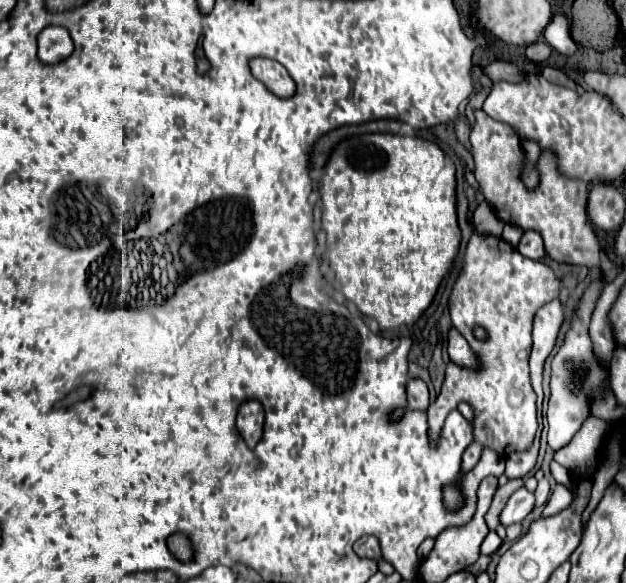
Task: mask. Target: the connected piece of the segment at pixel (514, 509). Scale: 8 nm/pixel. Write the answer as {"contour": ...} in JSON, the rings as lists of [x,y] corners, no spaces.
{"contour":[[[522,487],[522,489],[518,489],[508,499],[508,503],[506,503],[506,507],[504,507],[502,515],[500,515],[500,523],[504,527],[514,525],[514,523],[520,523],[532,511],[532,507],[534,507],[534,495]]]}

